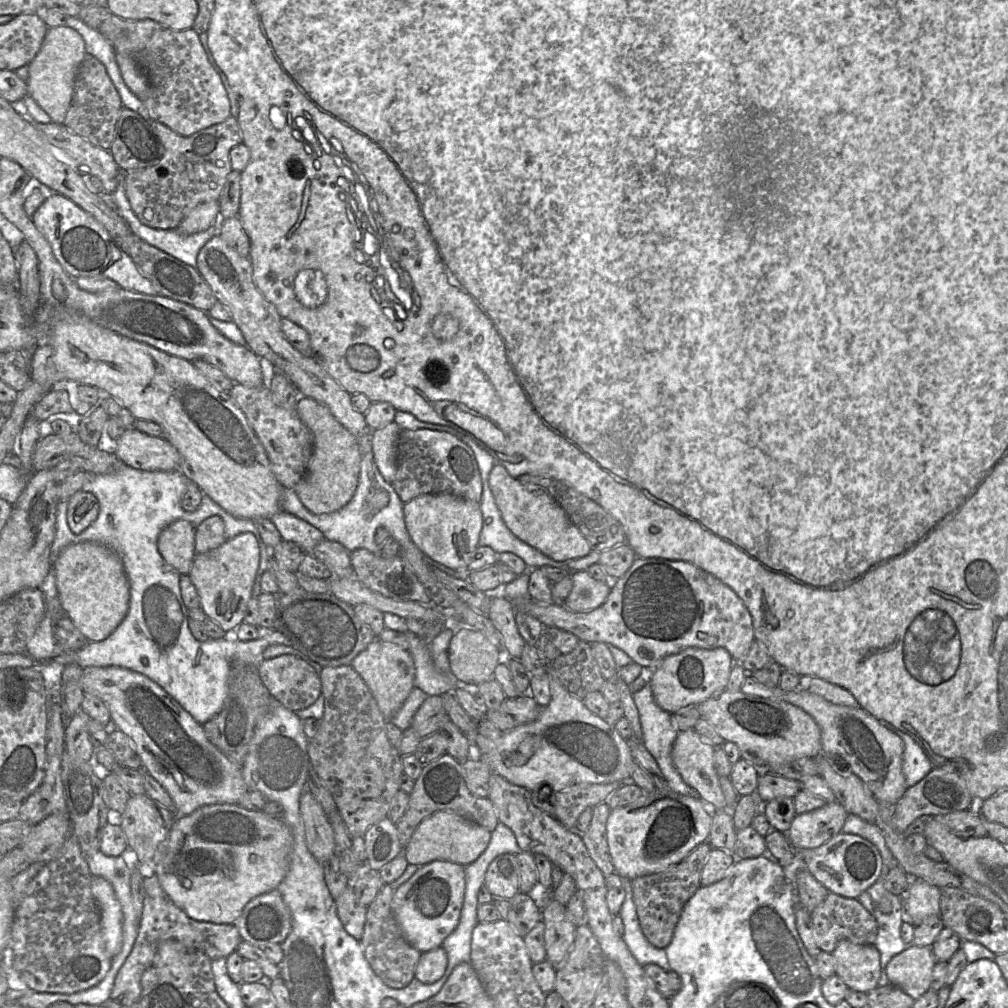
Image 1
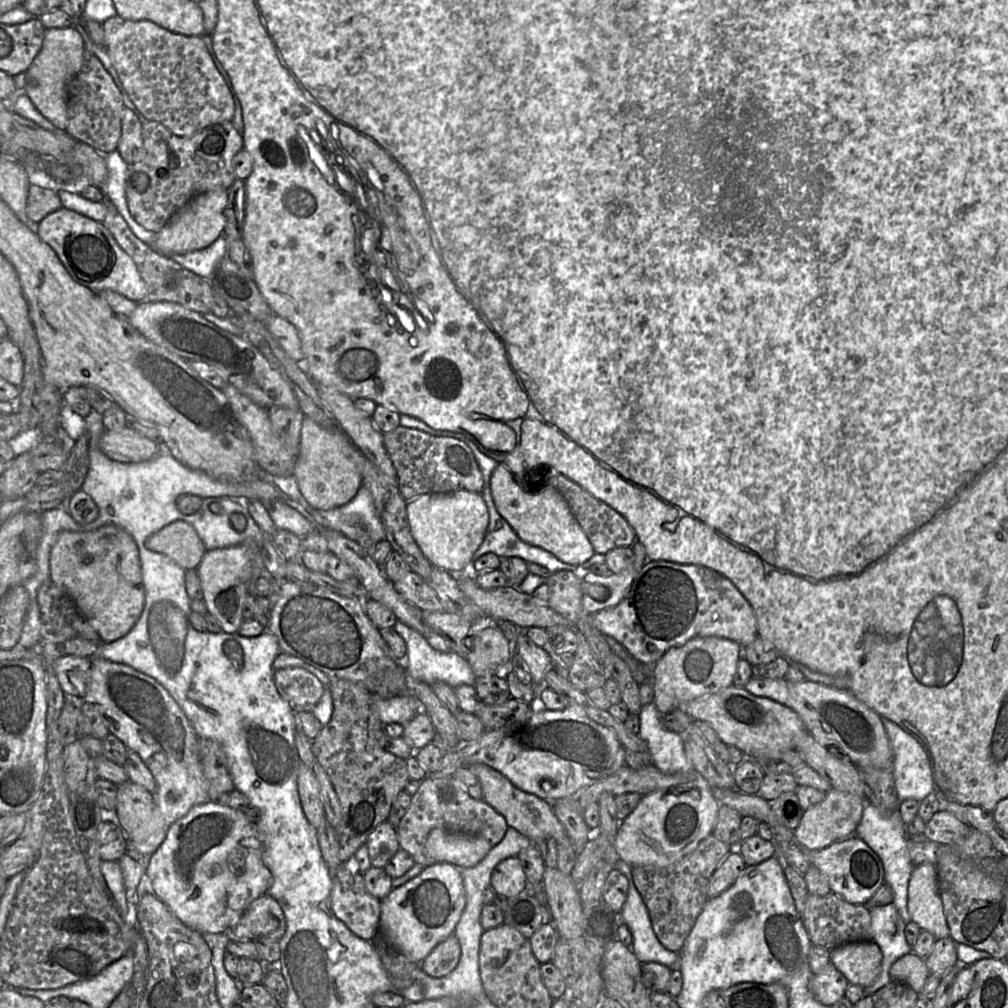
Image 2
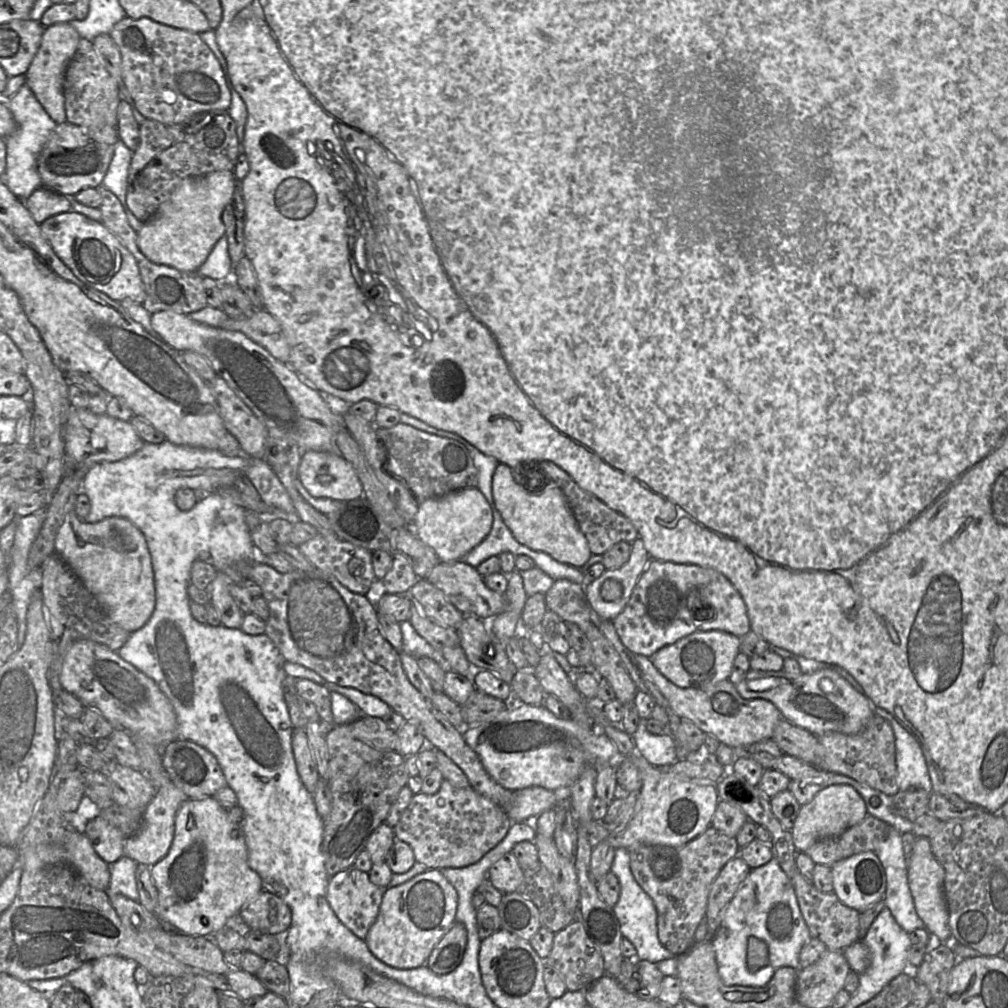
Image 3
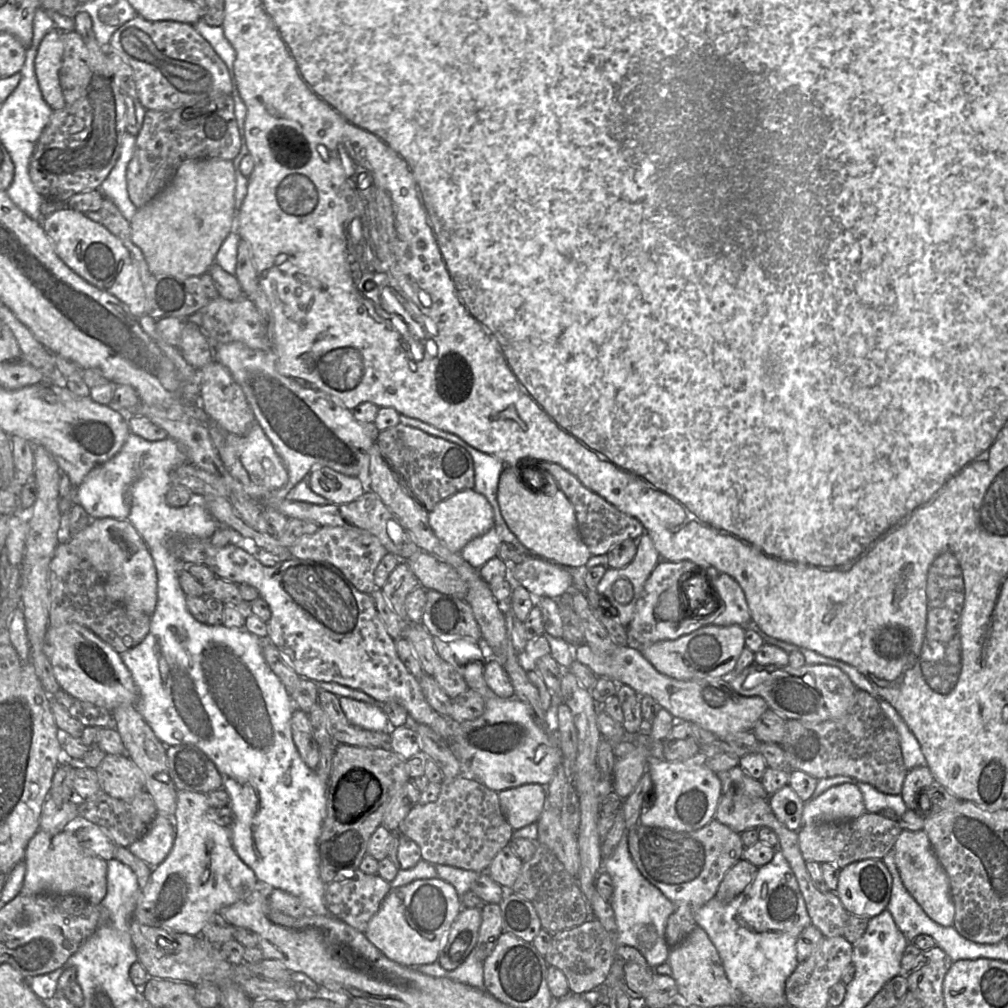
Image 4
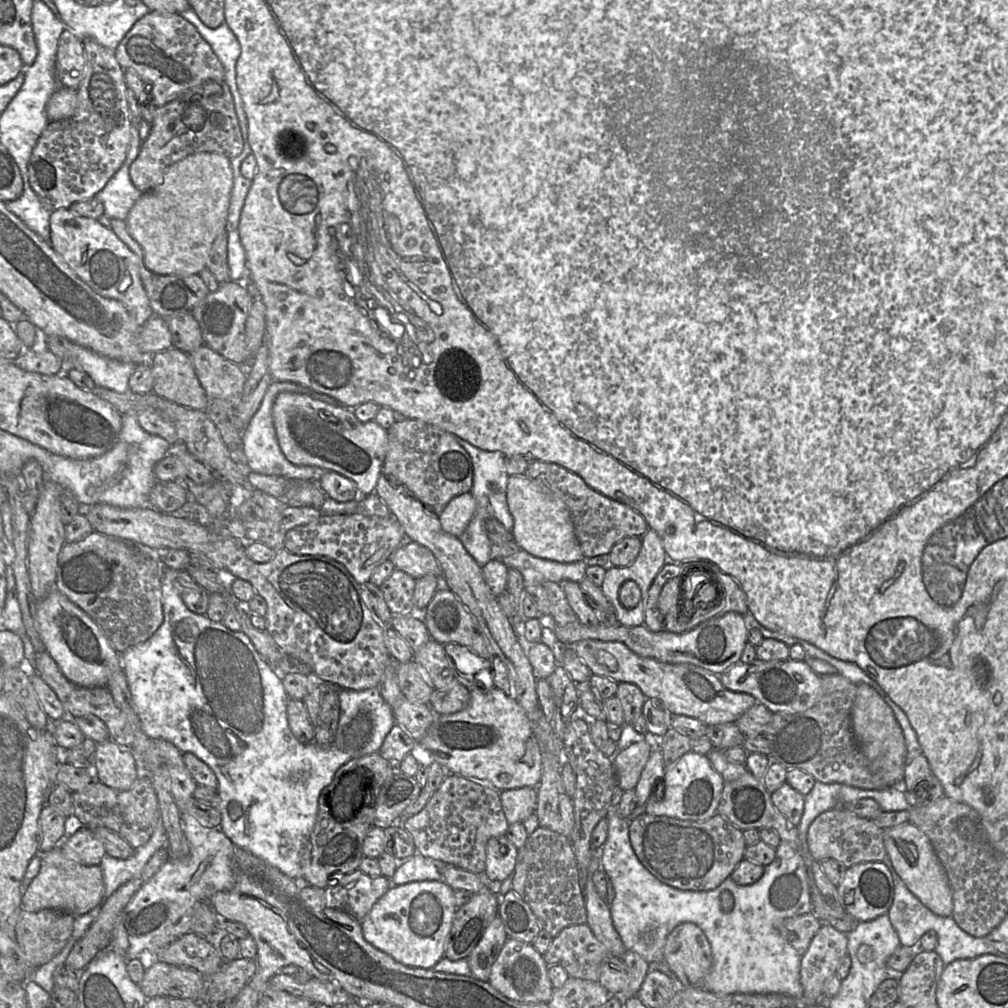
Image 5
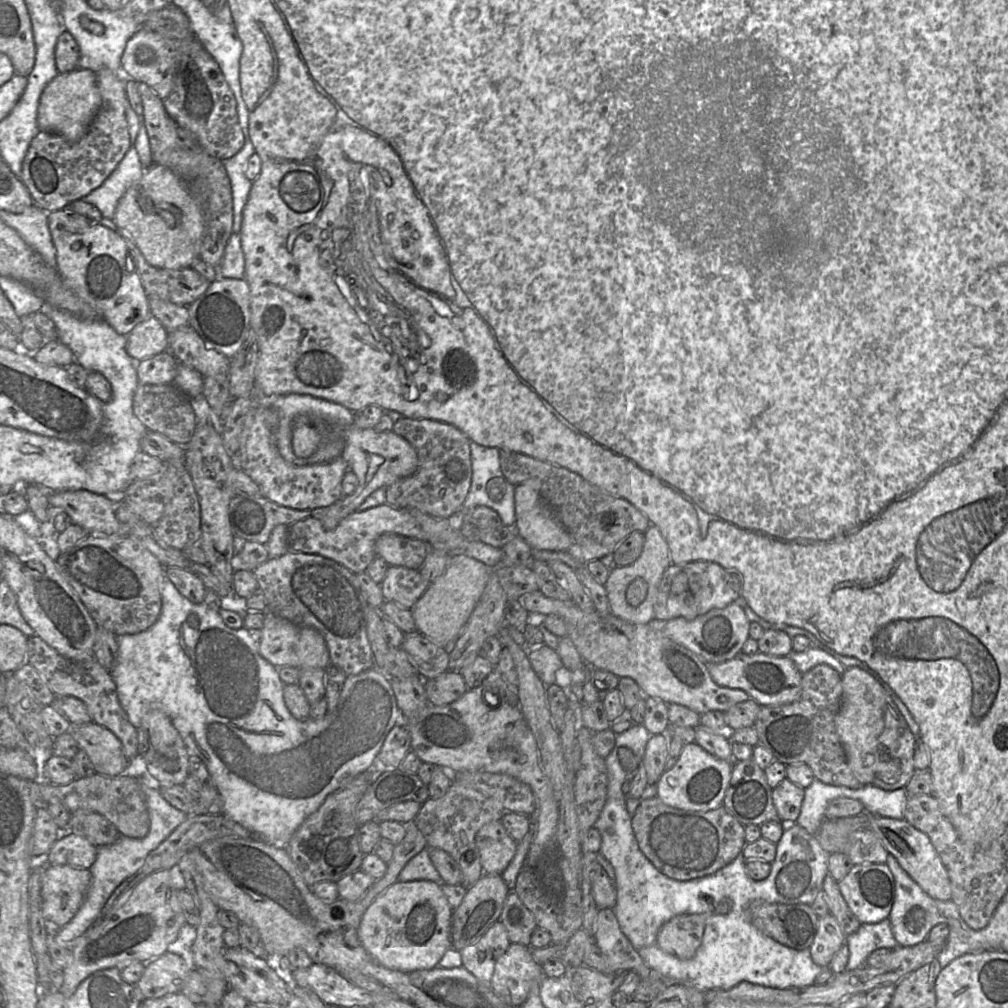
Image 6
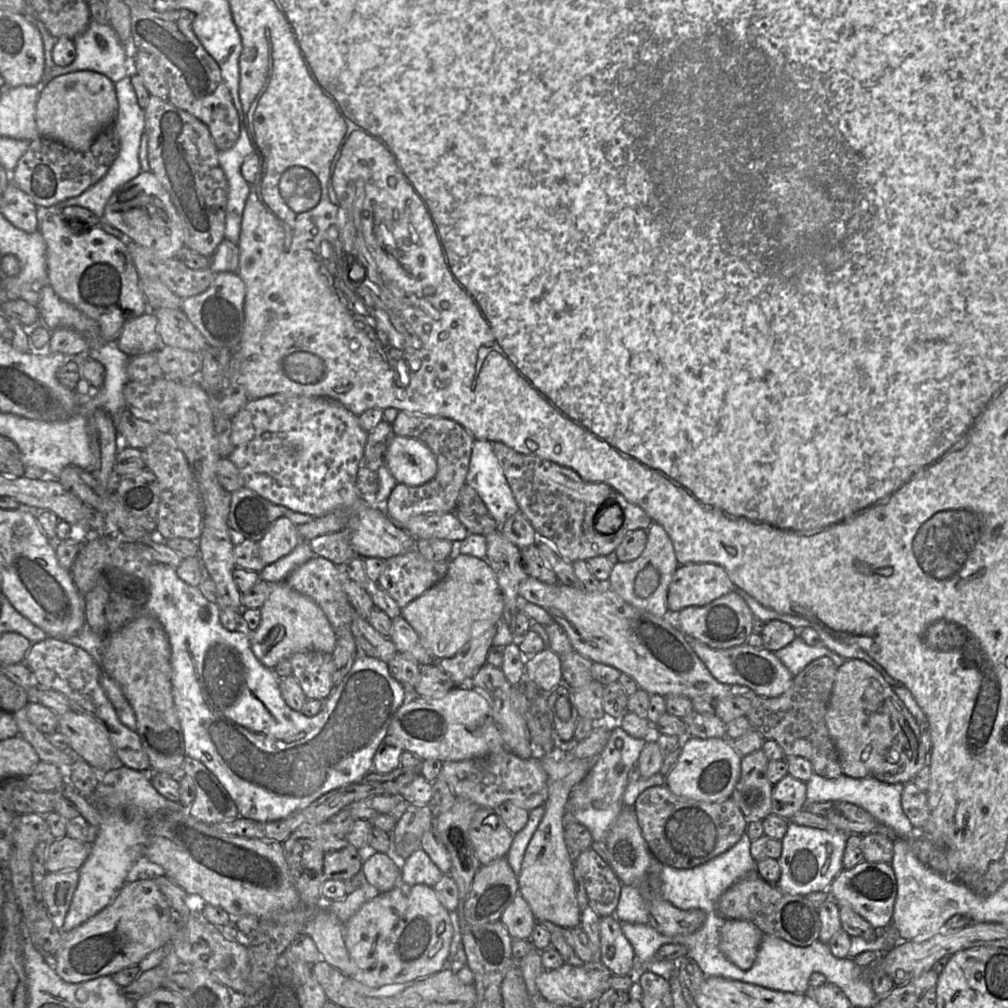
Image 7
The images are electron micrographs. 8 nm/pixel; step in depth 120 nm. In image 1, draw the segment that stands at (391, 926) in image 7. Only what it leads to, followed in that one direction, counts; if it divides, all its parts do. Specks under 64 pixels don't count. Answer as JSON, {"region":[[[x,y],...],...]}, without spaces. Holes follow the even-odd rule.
{"region":[[[436,860],[423,865],[396,891],[392,899],[395,920],[406,940],[421,953],[440,947],[457,927],[466,889],[465,866]]]}

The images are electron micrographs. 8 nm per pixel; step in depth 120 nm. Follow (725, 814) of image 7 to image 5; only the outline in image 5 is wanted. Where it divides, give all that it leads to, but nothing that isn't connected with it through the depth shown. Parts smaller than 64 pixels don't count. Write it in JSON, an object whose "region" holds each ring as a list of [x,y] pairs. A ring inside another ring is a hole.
{"region":[[[643,813],[630,822],[629,838],[640,863],[660,882],[689,891],[710,891],[731,876],[744,858],[747,847],[743,831],[720,814],[715,813],[705,821],[690,821],[669,816]]]}

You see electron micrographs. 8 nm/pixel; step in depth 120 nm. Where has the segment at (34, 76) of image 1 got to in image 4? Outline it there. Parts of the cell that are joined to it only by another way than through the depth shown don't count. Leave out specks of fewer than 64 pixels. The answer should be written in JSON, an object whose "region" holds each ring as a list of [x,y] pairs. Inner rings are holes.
{"region":[[[56,27],[42,39],[35,57],[35,74],[43,99],[55,110],[66,105],[60,86],[60,68],[64,54],[63,32]]]}

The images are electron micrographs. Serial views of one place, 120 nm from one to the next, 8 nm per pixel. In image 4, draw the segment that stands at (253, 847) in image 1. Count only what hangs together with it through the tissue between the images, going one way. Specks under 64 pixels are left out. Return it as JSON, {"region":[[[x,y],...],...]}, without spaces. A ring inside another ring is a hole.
{"region":[[[177,792],[174,844],[165,860],[152,869],[148,884],[140,892],[133,918],[141,924],[200,936],[214,913],[246,898],[258,887],[254,871],[239,858],[232,846],[229,827],[222,826],[208,817],[210,808],[212,807],[204,793]]]}

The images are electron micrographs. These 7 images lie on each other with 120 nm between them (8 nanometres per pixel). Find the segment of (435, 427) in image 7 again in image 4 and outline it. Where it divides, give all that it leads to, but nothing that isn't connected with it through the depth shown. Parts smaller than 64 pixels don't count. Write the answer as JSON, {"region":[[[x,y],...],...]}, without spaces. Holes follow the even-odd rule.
{"region":[[[402,423],[380,431],[376,443],[391,469],[429,512],[457,492],[474,488],[472,458],[464,447],[456,443]]]}

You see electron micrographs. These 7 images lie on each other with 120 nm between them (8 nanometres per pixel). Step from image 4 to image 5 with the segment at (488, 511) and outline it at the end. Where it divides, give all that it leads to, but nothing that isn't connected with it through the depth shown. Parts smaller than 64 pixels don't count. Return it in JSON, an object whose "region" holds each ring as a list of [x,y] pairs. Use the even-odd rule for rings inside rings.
{"region":[[[470,492],[453,498],[438,516],[442,529],[459,537],[473,518],[476,500]]]}

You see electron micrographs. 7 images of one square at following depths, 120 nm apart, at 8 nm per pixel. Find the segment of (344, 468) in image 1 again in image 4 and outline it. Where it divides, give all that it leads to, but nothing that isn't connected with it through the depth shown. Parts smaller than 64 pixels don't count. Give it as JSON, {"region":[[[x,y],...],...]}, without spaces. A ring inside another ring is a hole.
{"region":[[[328,467],[312,470],[307,477],[311,490],[333,504],[345,504],[359,499],[366,491],[365,480],[348,476]]]}

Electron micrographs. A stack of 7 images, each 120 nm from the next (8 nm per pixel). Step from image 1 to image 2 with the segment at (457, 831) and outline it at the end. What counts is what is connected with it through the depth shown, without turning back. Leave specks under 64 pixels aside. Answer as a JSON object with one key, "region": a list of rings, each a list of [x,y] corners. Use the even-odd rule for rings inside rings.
{"region":[[[441,828],[433,829],[427,838],[425,848],[435,863],[444,862],[459,869],[479,863],[493,846],[484,838],[452,833]]]}

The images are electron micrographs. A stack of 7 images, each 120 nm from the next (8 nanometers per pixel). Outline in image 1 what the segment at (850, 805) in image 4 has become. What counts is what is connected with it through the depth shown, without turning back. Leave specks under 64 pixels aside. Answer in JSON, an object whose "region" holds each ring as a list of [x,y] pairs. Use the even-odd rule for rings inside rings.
{"region":[[[837,801],[826,802],[812,811],[796,814],[786,835],[793,847],[813,849],[842,832],[847,811]]]}

